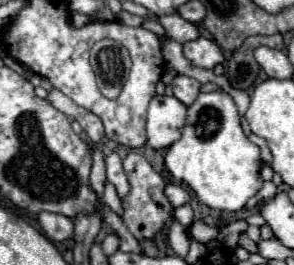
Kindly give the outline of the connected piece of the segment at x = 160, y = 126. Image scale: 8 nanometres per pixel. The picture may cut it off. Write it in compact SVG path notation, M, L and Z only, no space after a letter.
M156 95L148 107L148 145L166 149L180 139L186 123L186 107L168 95Z

